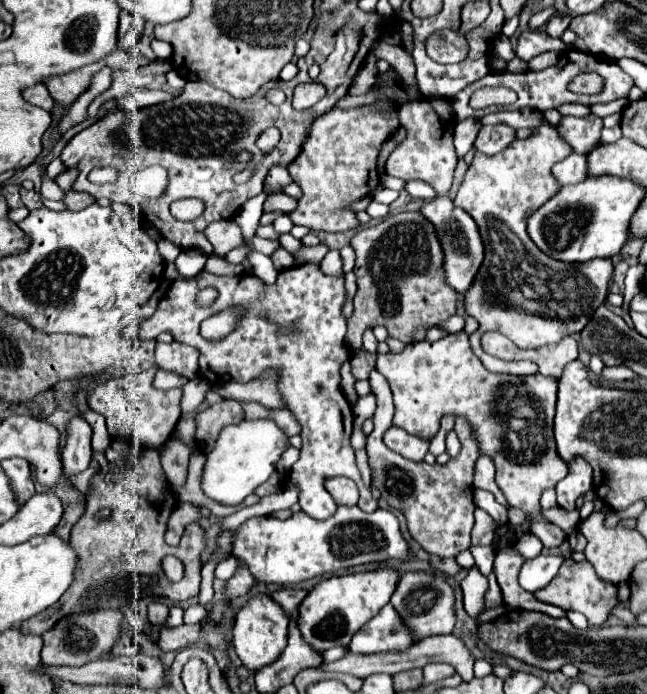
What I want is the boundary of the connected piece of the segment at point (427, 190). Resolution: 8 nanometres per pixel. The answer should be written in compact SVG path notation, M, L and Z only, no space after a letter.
M410 180L406 182L404 190L412 196L412 198L422 198L422 200L432 200L436 196L434 188L428 186L426 182L420 182L420 180Z

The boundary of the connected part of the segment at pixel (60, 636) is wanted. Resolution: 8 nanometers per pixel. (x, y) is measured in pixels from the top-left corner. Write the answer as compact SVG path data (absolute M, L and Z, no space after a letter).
M106 610L106 612L80 612L74 616L64 616L60 624L56 624L50 632L42 634L44 648L42 648L42 662L44 664L58 664L58 666L84 666L86 662L98 660L102 652L108 652L120 632L122 612Z

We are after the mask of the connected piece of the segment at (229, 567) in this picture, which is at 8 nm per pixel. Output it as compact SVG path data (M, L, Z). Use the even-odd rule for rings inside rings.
M230 554L224 562L220 562L220 564L216 566L214 576L216 576L216 578L220 578L222 582L226 582L228 578L232 578L232 576L236 574L236 570L238 570L240 566L242 566L242 560L238 560L238 556Z

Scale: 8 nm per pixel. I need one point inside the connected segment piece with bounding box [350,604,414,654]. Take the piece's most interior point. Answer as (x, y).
(385, 631)

